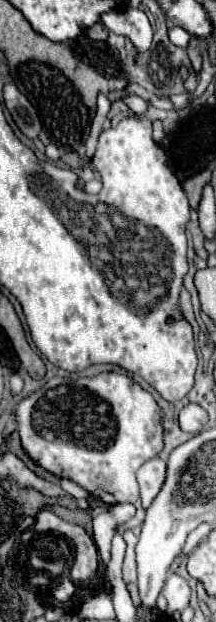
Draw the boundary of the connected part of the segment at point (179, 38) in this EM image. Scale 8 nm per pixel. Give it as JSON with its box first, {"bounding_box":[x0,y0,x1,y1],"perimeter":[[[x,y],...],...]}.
{"bounding_box":[170,27,190,49],"perimeter":[[[170,27],[170,41],[172,41],[174,45],[186,49],[188,43],[190,43],[190,35],[188,35],[188,31],[184,31],[182,27]]]}

